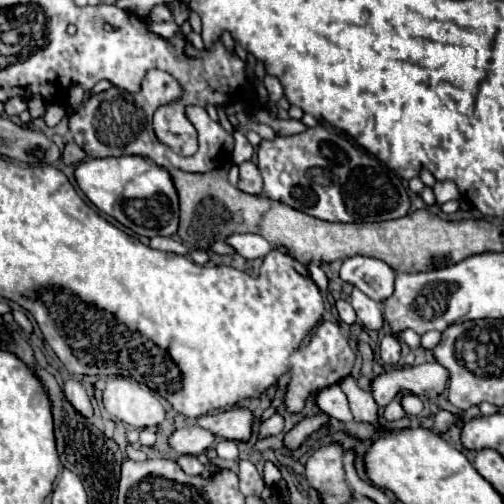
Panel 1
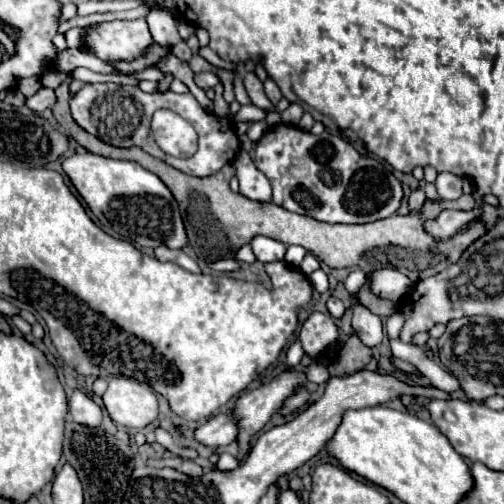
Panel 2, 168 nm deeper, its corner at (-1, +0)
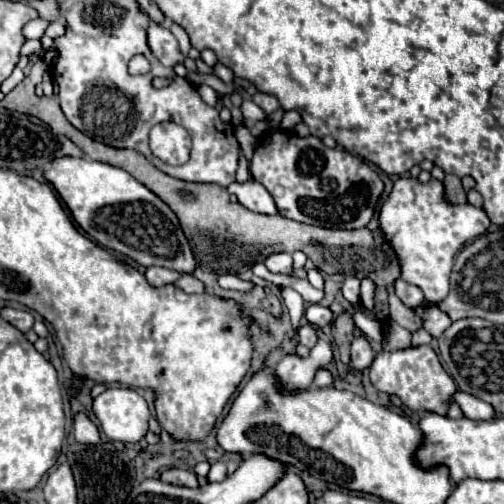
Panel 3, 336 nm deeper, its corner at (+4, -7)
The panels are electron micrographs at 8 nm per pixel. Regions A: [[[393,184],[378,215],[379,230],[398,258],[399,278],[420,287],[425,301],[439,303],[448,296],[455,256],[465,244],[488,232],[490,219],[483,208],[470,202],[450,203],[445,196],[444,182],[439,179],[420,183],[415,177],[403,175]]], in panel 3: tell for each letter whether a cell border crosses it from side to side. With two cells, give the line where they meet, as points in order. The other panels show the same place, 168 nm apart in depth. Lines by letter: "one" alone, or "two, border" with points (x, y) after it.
A: one

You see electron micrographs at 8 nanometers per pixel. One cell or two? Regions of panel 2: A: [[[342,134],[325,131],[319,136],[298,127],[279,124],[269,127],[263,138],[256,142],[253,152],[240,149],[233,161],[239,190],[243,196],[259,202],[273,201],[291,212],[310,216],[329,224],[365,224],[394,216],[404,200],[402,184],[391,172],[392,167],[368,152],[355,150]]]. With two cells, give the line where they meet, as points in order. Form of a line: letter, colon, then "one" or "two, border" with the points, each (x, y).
A: two, border (252, 153), (254, 165), (271, 186), (272, 200)

